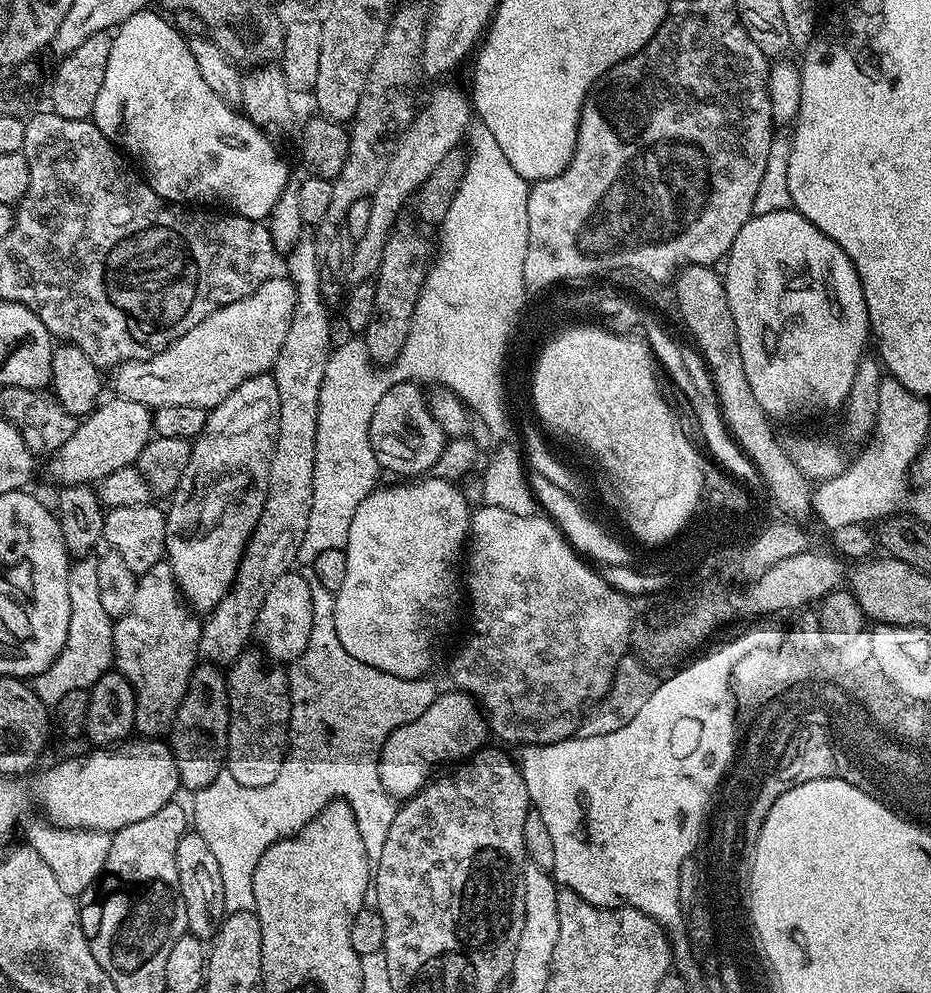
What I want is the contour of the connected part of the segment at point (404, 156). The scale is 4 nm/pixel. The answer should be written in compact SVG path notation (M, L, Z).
M440 88L428 100L424 109L415 113L412 125L402 134L398 142L398 150L390 162L382 182L378 182L378 190L370 197L370 226L362 238L352 246L352 256L348 260L346 276L352 284L360 284L364 280L372 280L382 266L382 254L386 250L386 242L390 238L396 221L401 219L404 207L409 207L422 182L438 170L438 162L450 154L450 150L461 147L466 133L473 123L474 109L469 97L464 96L456 88Z

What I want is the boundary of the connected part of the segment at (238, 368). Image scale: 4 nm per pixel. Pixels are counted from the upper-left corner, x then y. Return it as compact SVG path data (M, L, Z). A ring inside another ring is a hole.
M273 275L254 294L214 310L194 330L182 334L158 354L116 365L111 373L113 393L130 402L142 402L149 410L166 406L217 408L244 380L263 376L275 365L282 342L286 342L295 305L292 281Z

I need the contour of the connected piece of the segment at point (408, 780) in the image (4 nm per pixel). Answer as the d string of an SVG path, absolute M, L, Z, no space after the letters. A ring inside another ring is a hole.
M441 691L426 714L414 722L398 726L398 730L386 738L384 748L380 751L380 777L382 786L393 800L403 802L417 796L433 775L432 767L435 764L444 764L447 760L463 761L485 747L487 740L484 739L489 739L490 729L479 703L466 692L451 691Z

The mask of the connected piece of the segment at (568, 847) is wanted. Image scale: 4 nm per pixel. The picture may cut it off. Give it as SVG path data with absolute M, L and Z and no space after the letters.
M752 628L733 640L717 646L713 652L697 658L693 664L677 670L673 676L664 676L661 679L658 690L654 690L654 698L649 698L642 710L631 722L626 722L622 730L614 730L614 734L598 734L597 736L574 735L568 740L559 740L549 744L525 744L519 749L518 763L520 773L526 782L526 790L531 807L542 819L546 821L550 838L554 841L554 866L550 870L557 885L560 888L569 888L579 894L583 900L590 902L599 908L623 908L625 906L636 908L642 914L663 923L664 931L668 933L672 941L672 954L676 958L687 957L685 951L689 940L689 933L686 931L686 911L680 905L678 898L678 874L682 862L686 862L694 856L694 853L701 847L702 830L706 823L704 815L708 812L708 803L716 792L716 787L721 787L726 773L733 767L738 756L738 742L736 746L736 714L738 707L732 687L732 675L734 668L750 654L754 654L763 648L779 649L781 647L780 636L772 628Z

